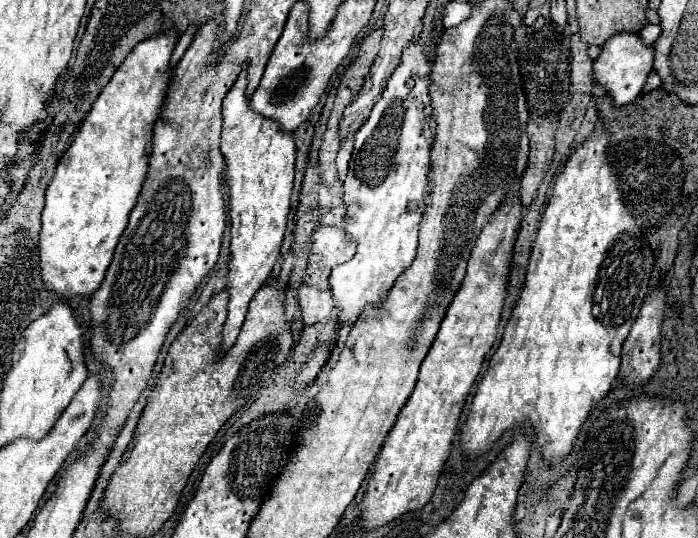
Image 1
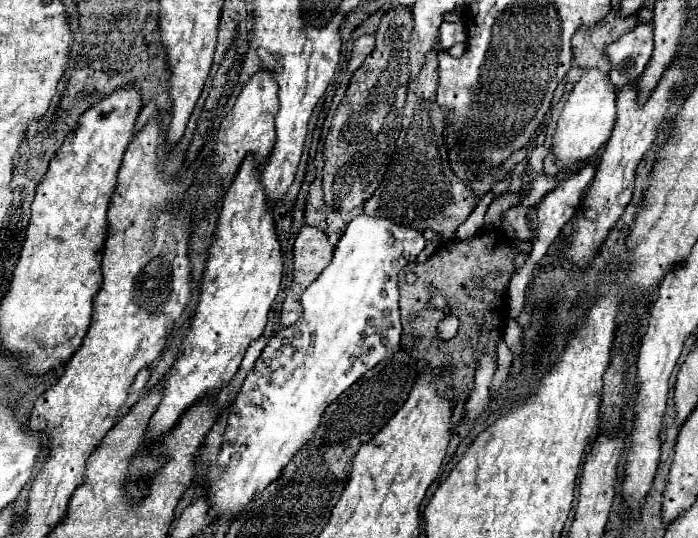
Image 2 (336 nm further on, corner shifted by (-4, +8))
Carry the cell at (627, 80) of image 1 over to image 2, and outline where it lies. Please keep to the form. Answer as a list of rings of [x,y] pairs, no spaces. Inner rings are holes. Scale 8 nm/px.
[[[587,68],[581,80],[573,86],[557,120],[557,130],[553,136],[553,152],[555,152],[555,162],[559,164],[561,170],[575,168],[577,162],[595,156],[601,150],[601,146],[609,140],[617,118],[615,102],[617,102],[617,92],[609,74],[601,72],[599,68]]]

